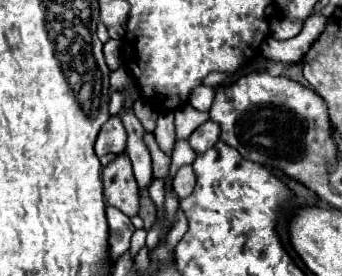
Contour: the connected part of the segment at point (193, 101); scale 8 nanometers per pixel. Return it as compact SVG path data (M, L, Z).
M199 85L193 89L193 93L189 97L189 105L193 105L199 111L209 111L211 103L213 103L213 87Z

